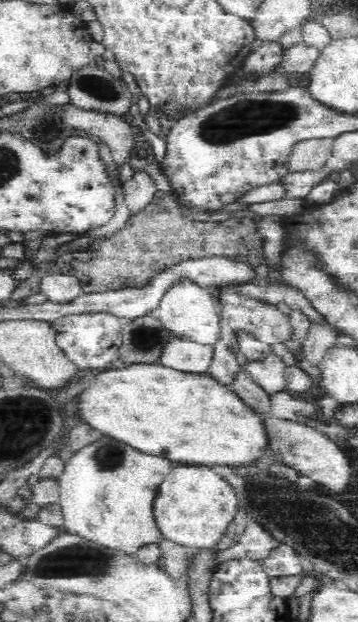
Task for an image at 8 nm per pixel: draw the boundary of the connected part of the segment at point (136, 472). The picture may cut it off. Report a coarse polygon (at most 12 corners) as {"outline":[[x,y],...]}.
{"outline":[[104,435],[57,477],[65,530],[130,554],[160,543],[174,466]]}

